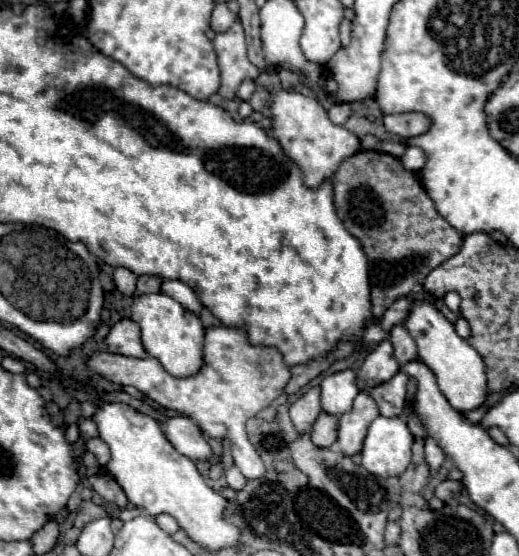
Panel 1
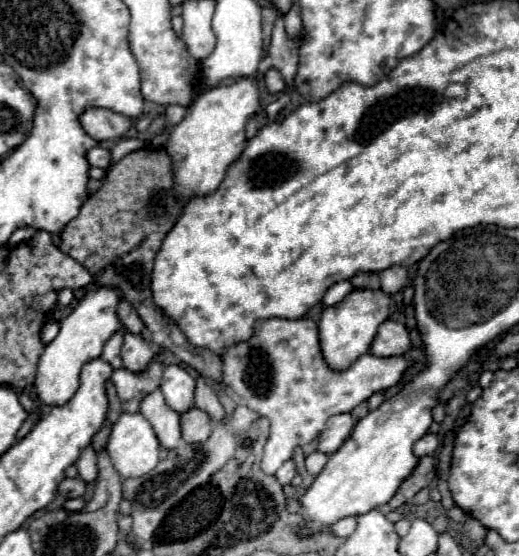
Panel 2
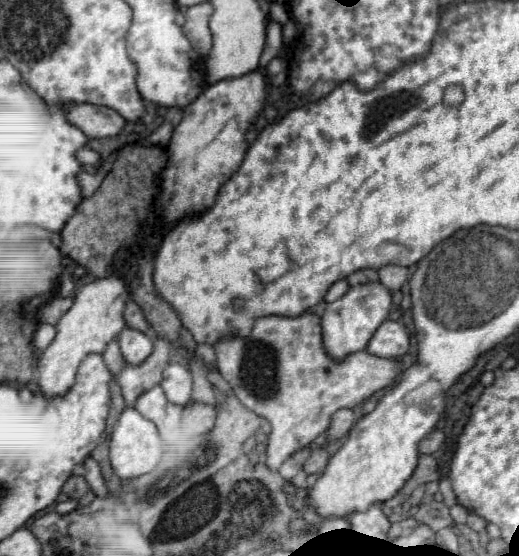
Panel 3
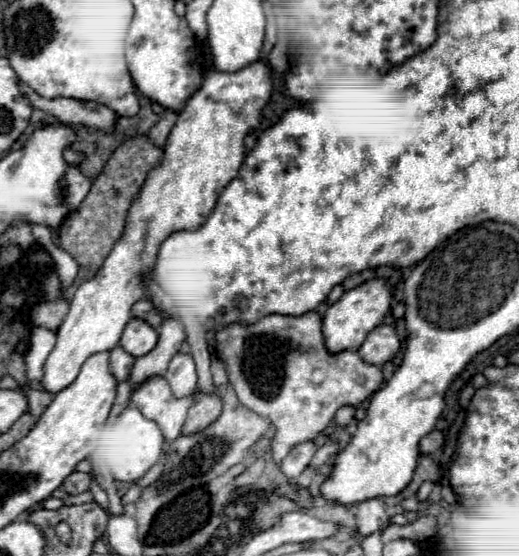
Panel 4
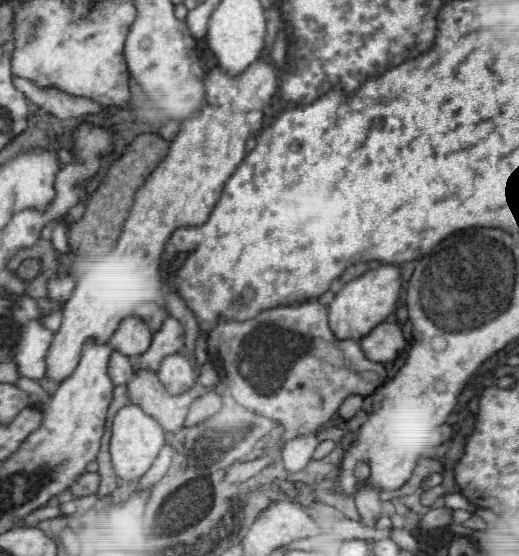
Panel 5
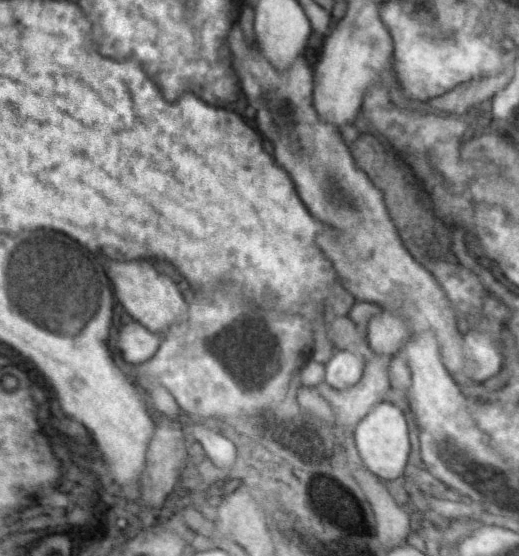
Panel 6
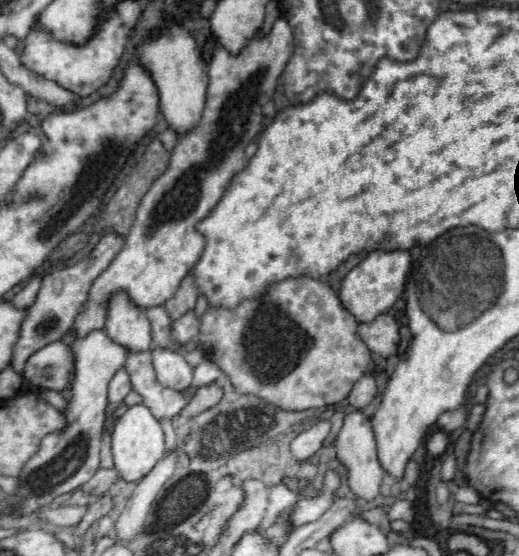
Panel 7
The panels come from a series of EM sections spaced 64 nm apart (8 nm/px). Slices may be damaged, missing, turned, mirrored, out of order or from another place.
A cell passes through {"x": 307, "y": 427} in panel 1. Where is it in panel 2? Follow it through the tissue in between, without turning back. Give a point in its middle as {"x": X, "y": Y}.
{"x": 205, "y": 398}

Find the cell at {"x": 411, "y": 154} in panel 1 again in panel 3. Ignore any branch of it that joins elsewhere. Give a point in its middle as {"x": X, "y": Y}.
{"x": 88, "y": 157}

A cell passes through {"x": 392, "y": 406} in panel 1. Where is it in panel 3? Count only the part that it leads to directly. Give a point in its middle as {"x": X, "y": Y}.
{"x": 134, "y": 381}

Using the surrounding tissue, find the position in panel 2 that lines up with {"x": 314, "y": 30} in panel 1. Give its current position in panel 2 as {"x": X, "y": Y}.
{"x": 204, "y": 30}

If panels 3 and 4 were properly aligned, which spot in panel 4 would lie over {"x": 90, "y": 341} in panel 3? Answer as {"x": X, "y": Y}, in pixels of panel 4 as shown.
{"x": 93, "y": 344}

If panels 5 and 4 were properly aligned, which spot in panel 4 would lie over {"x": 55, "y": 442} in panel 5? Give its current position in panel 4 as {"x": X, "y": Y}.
{"x": 53, "y": 441}

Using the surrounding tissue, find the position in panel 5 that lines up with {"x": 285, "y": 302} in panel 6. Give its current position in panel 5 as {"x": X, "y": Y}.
{"x": 233, "y": 302}

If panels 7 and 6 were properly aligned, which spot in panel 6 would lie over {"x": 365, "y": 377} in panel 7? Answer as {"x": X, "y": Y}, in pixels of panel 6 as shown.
{"x": 157, "y": 383}

